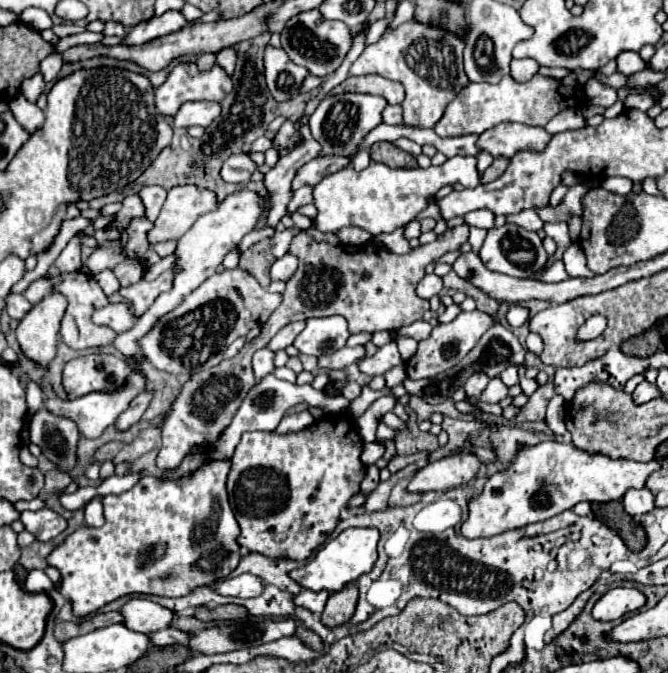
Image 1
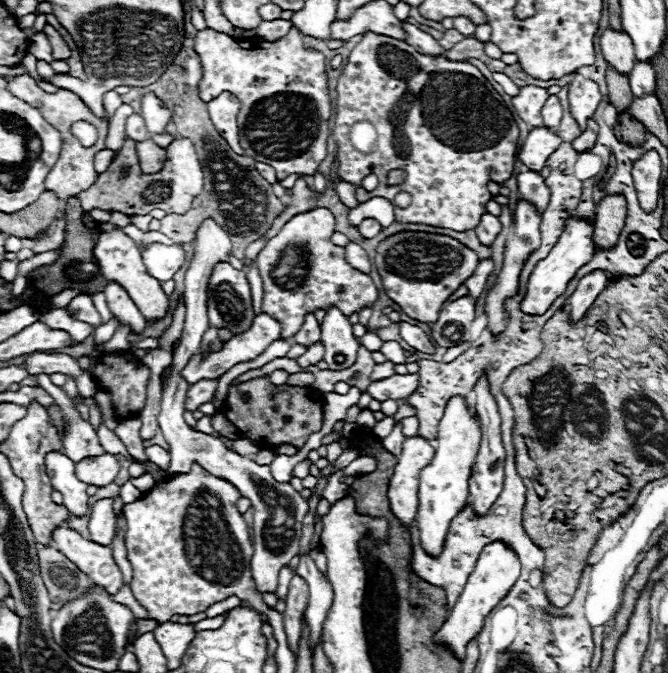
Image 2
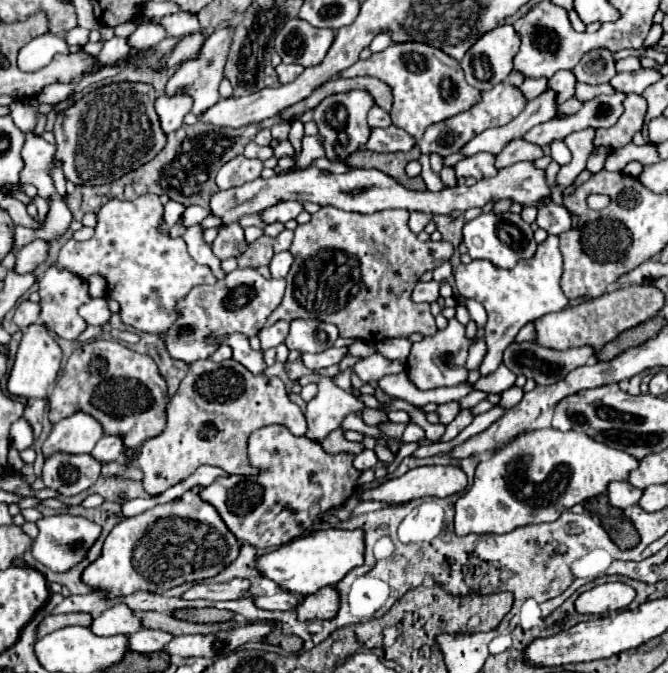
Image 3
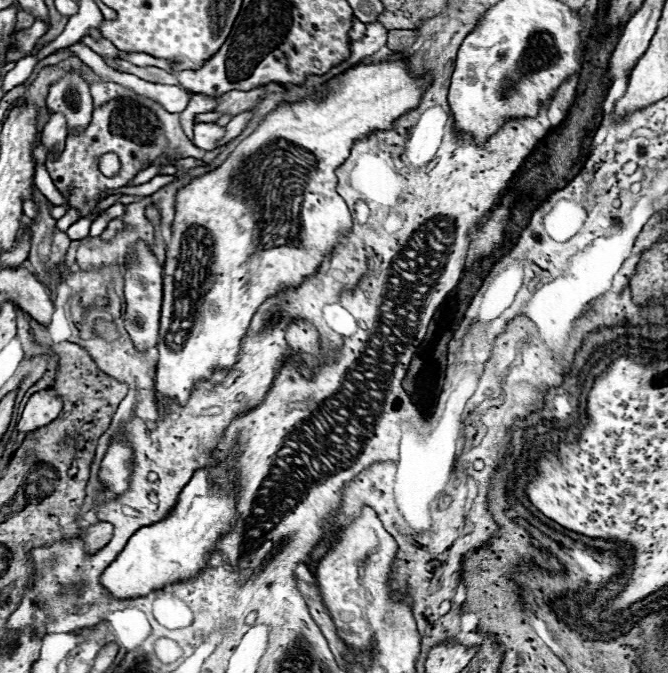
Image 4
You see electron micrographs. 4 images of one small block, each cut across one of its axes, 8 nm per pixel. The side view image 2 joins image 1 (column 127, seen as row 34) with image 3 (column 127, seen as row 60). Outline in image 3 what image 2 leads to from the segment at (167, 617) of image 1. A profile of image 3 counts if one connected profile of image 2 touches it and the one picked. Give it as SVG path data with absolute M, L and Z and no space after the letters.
M114 604L112 608L104 610L100 616L96 616L90 624L90 630L96 636L114 636L114 634L134 634L142 628L140 620L134 616L134 612L126 604Z

